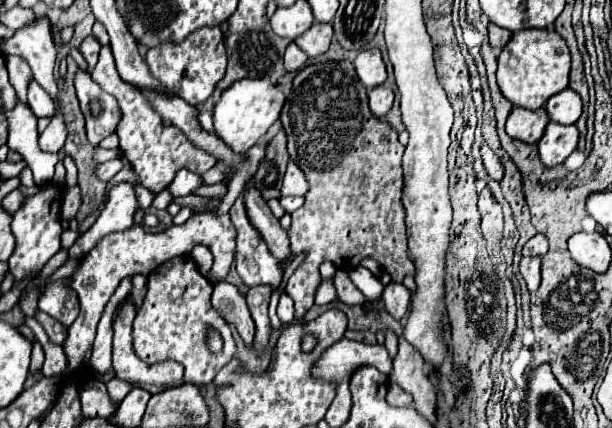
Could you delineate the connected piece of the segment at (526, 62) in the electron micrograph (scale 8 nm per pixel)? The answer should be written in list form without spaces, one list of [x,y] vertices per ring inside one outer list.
[[[523,29],[513,33],[511,41],[499,55],[497,67],[497,83],[505,99],[509,99],[515,107],[539,109],[547,103],[549,97],[563,91],[569,83],[569,67],[571,57],[567,43],[553,29]]]

